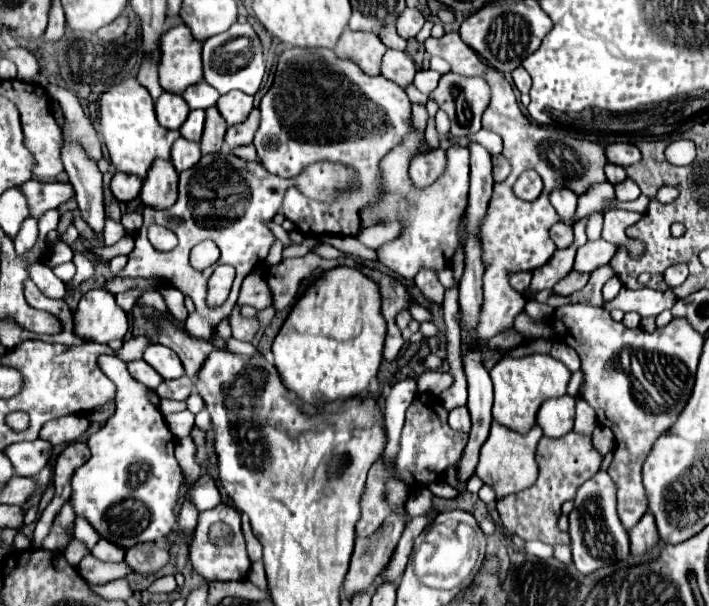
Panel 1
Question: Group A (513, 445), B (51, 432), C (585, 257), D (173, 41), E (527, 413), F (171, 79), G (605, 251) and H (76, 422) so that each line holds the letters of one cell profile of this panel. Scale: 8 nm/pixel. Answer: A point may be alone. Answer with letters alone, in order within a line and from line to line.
A
B H
C G
D F
E

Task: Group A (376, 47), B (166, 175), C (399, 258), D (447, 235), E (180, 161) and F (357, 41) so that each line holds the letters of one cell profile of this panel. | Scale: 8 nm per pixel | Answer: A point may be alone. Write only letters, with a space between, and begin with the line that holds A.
A F
B
C D
E

